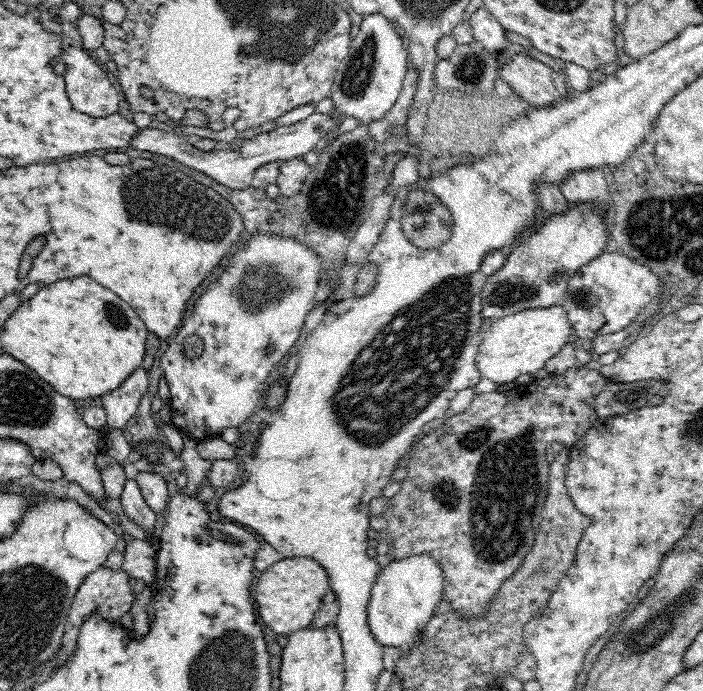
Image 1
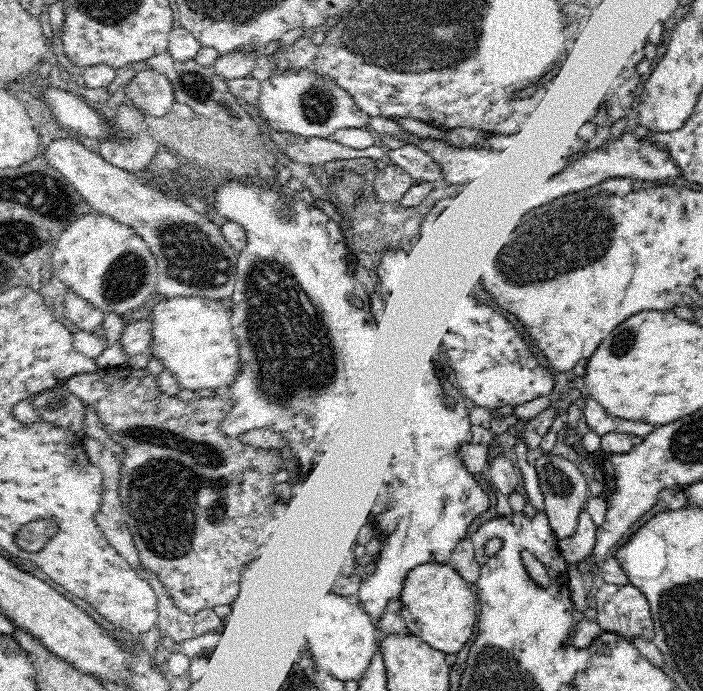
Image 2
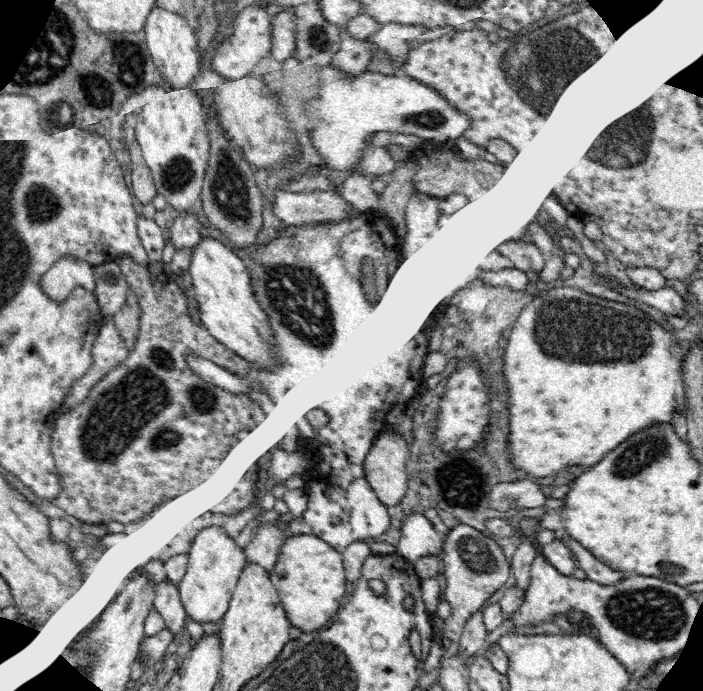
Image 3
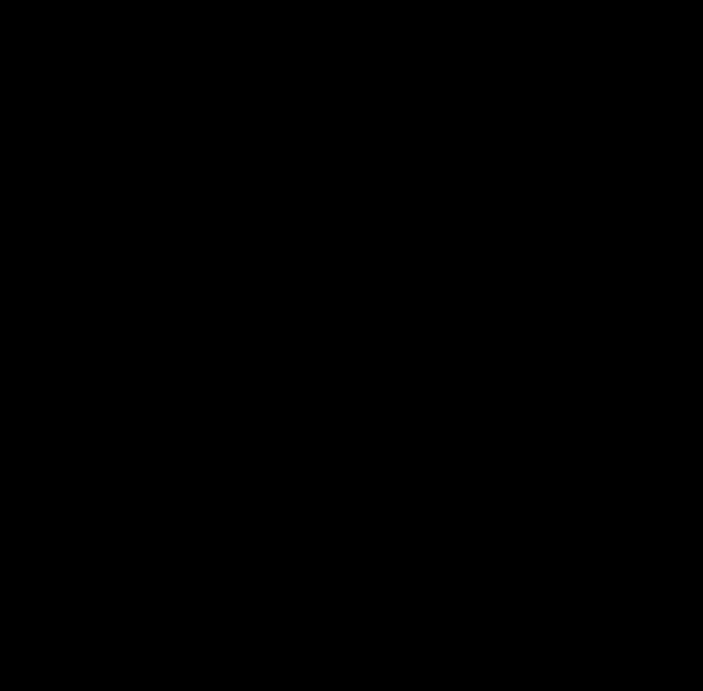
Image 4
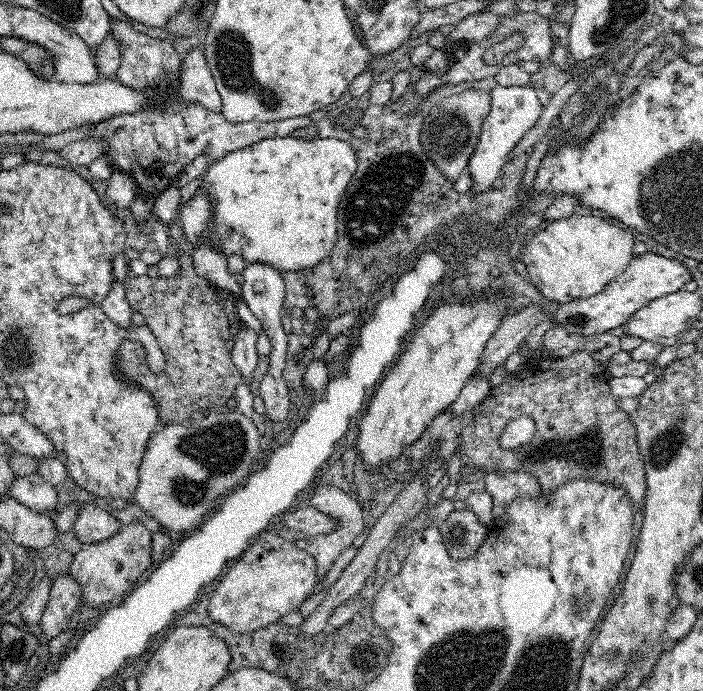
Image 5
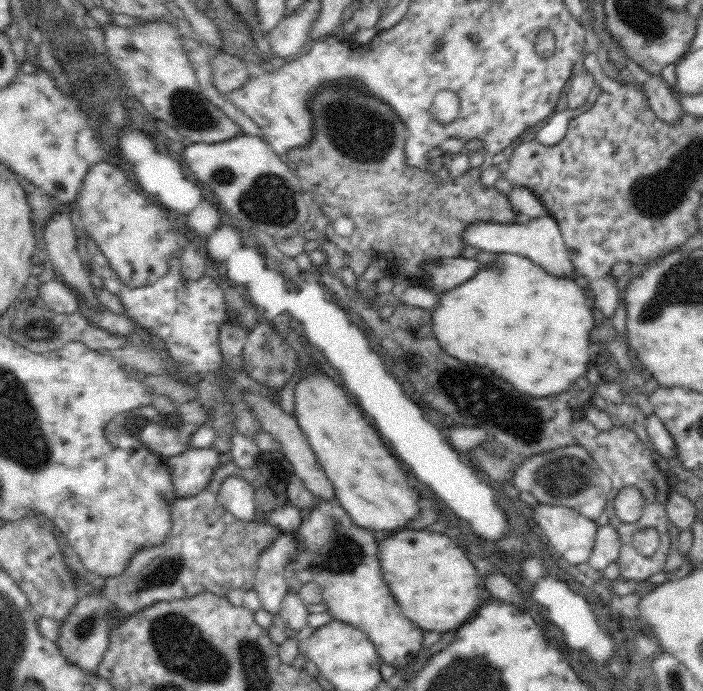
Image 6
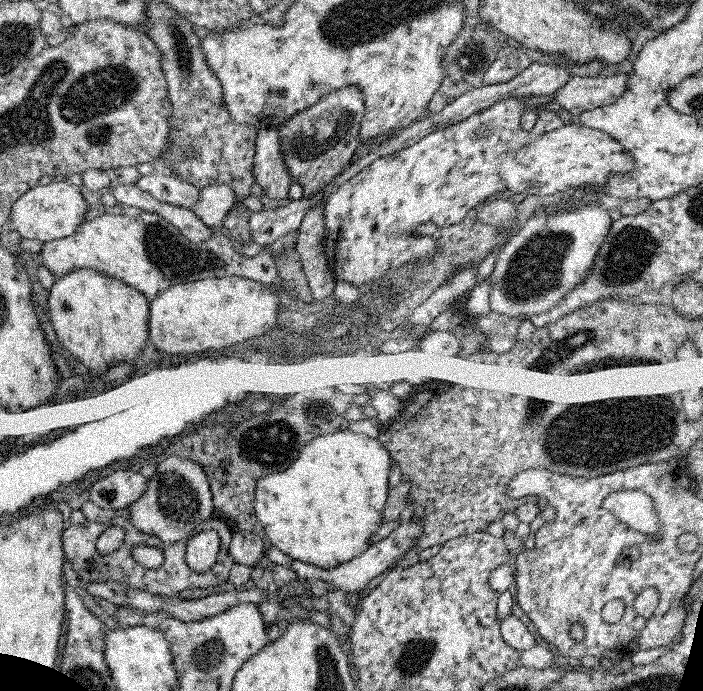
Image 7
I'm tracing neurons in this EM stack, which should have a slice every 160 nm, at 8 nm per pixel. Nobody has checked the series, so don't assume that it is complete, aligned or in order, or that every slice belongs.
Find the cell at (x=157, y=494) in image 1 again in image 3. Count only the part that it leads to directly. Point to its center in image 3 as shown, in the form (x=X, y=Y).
(x=474, y=568)

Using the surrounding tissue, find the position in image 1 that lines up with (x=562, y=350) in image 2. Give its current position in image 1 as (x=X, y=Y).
(x=164, y=326)

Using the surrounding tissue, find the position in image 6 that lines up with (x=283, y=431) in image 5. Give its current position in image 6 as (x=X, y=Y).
(x=282, y=260)

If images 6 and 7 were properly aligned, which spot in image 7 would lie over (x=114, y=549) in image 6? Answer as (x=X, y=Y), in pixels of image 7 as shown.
(x=223, y=55)

